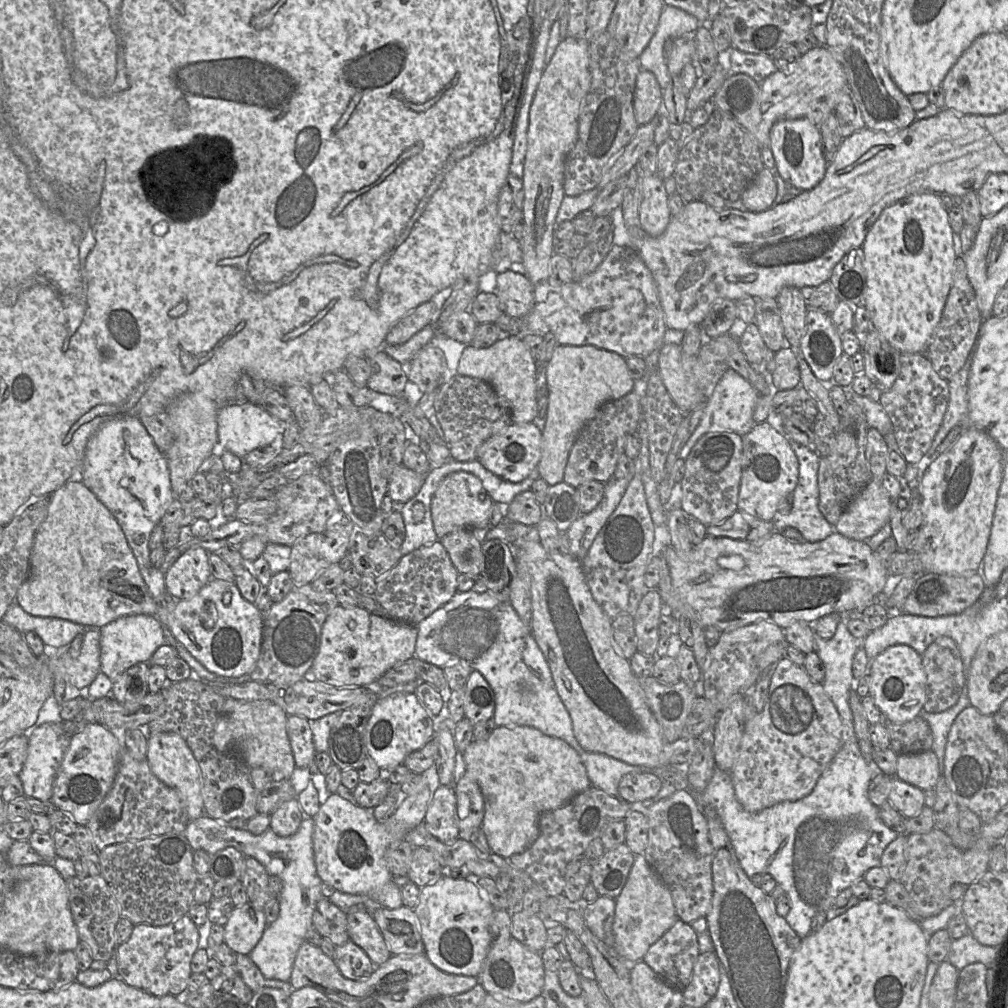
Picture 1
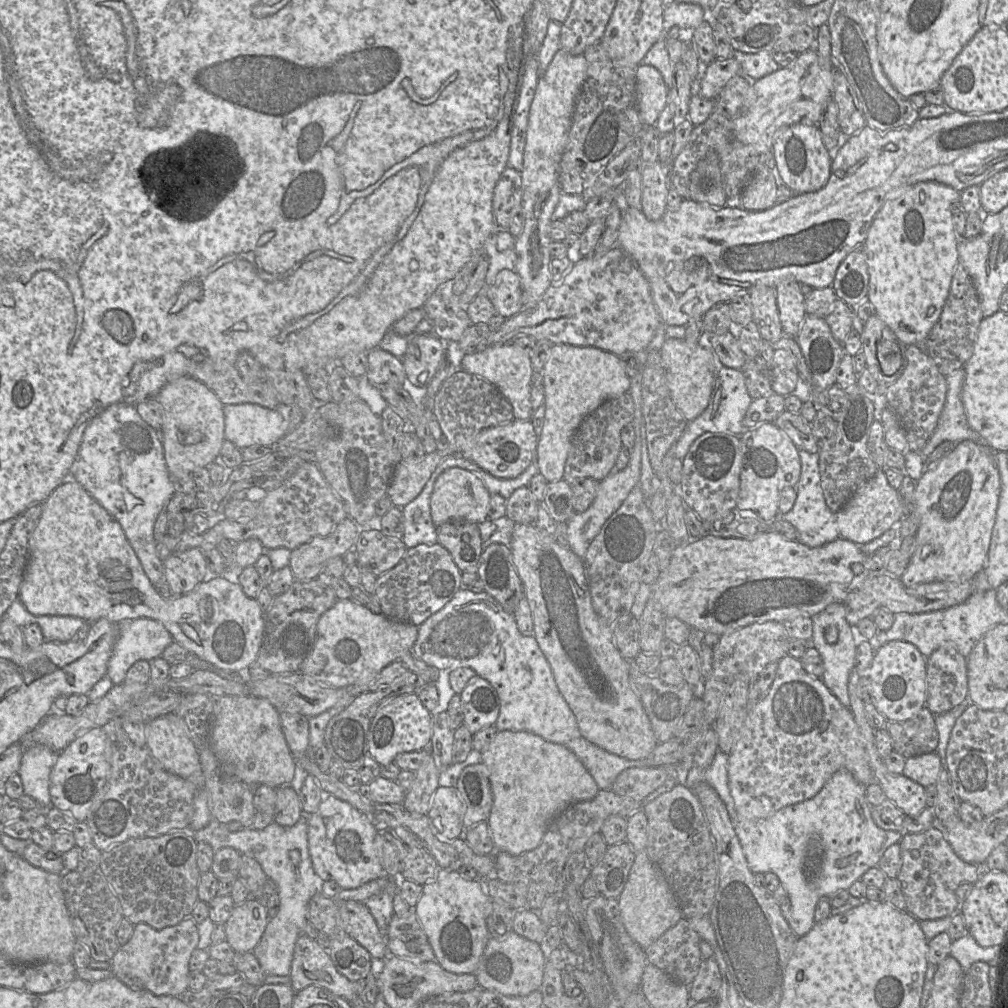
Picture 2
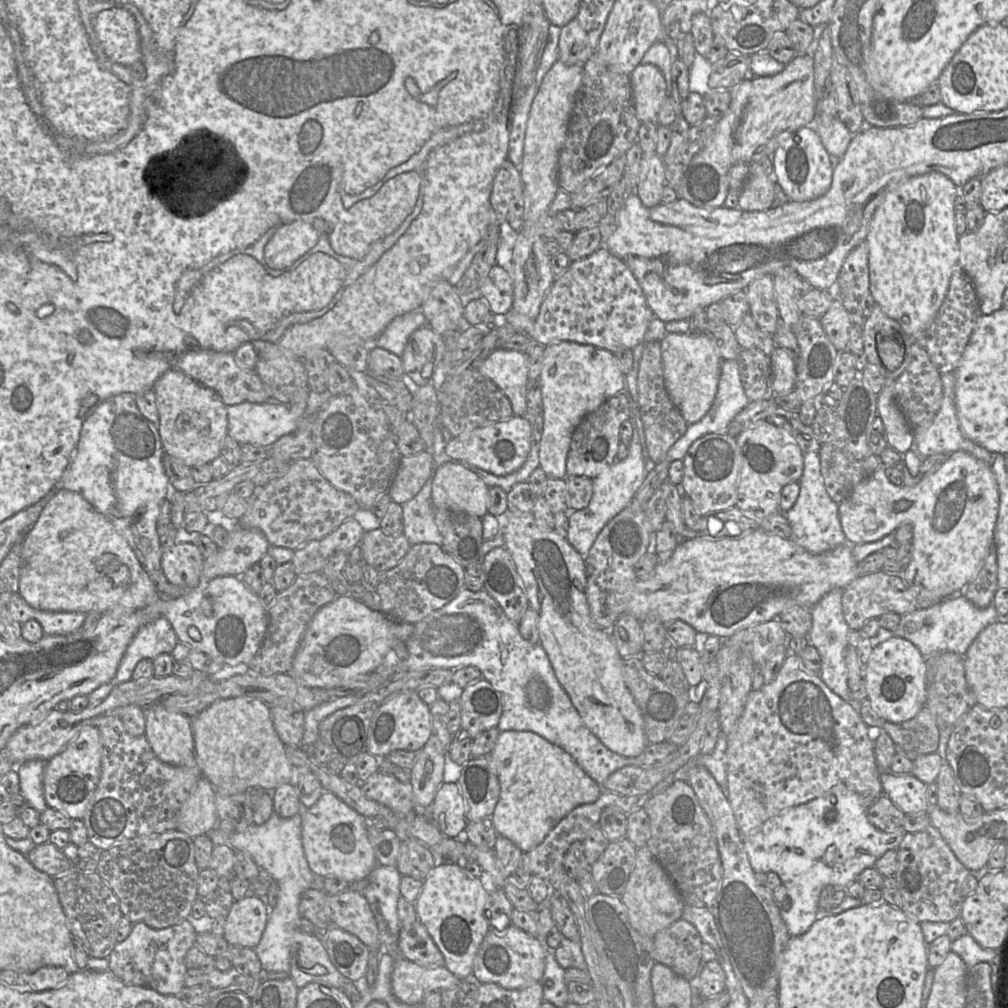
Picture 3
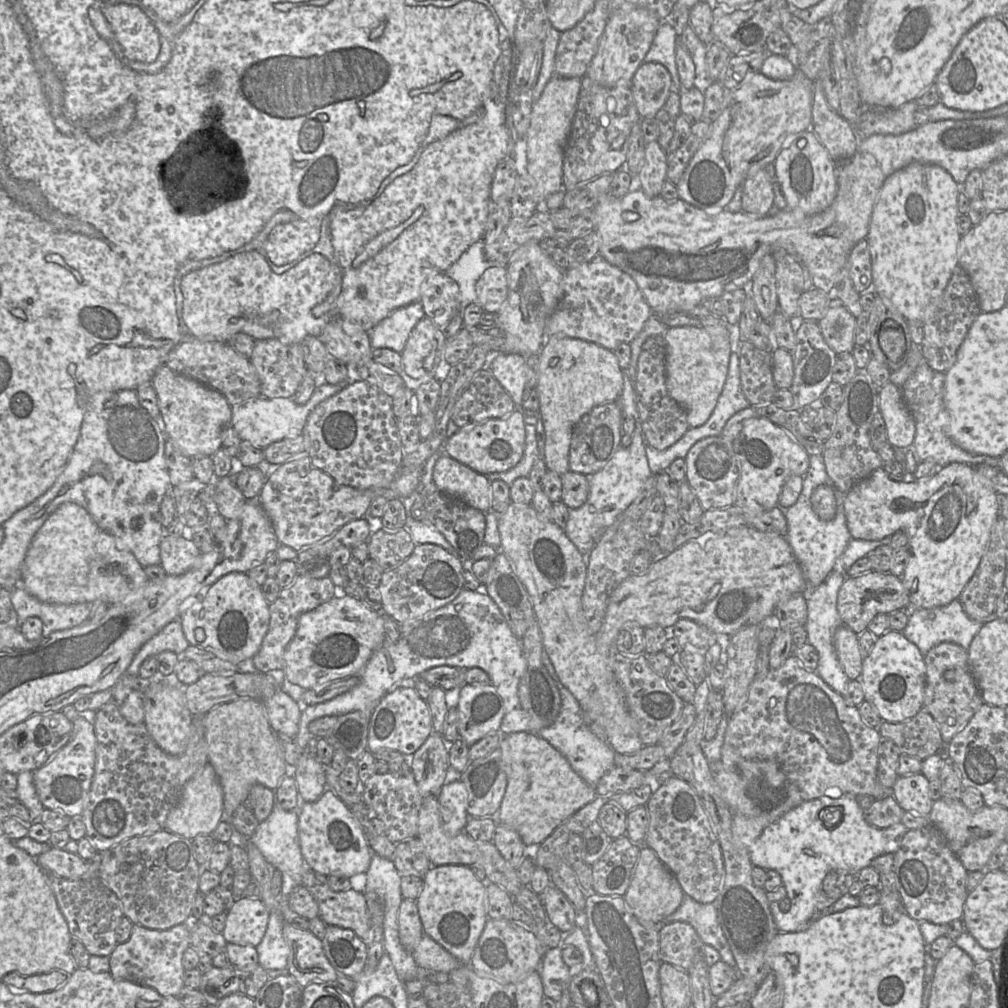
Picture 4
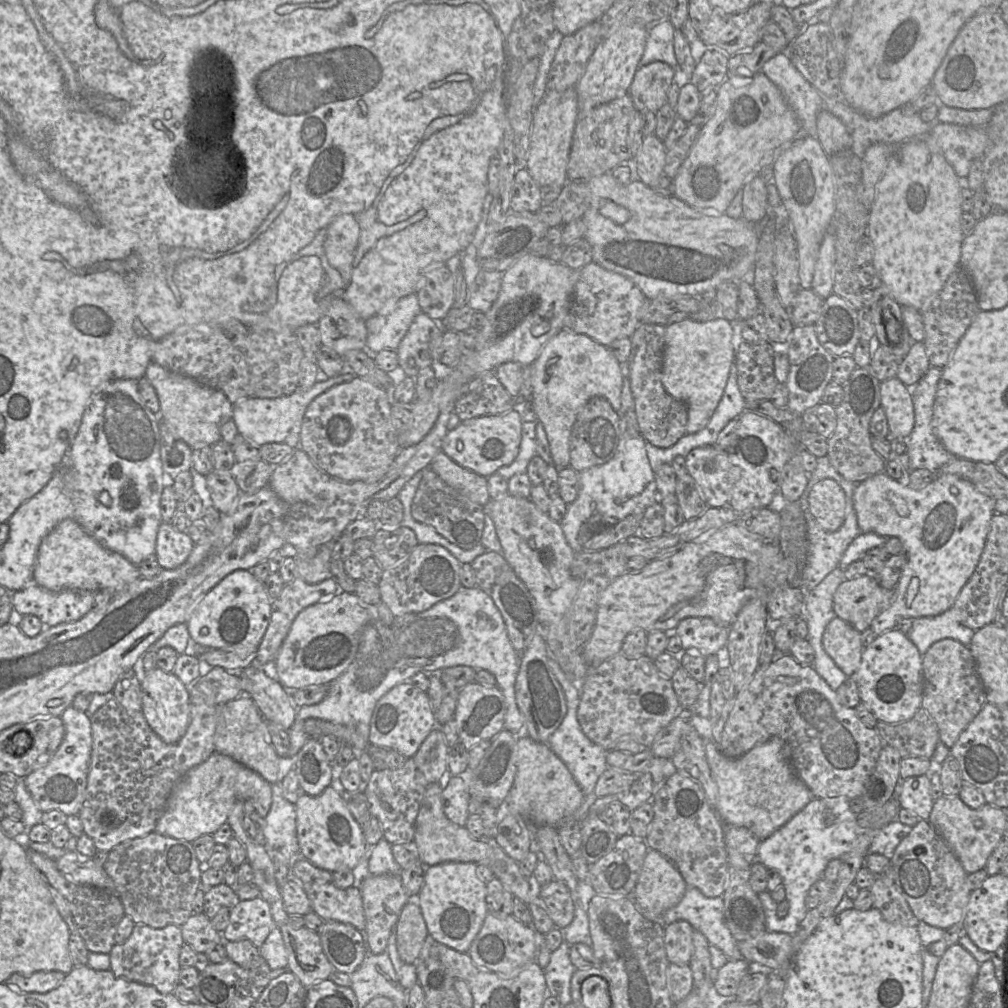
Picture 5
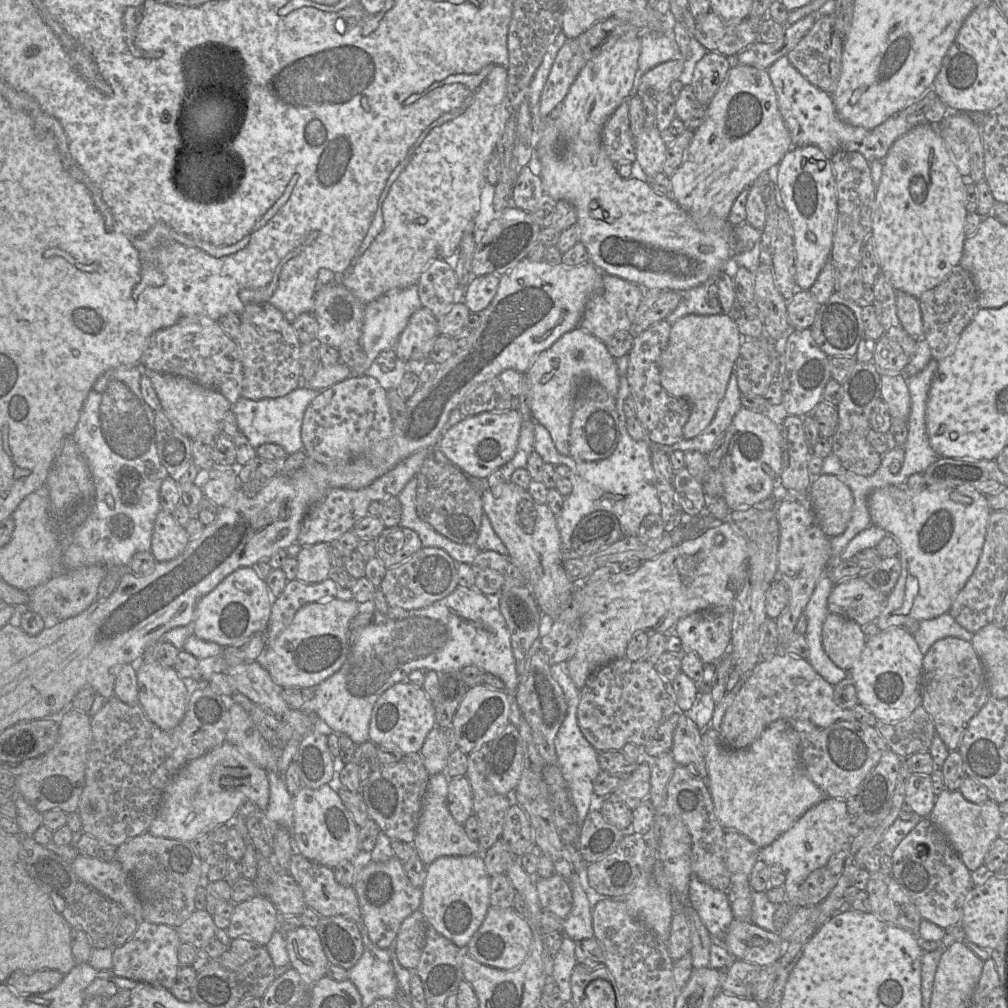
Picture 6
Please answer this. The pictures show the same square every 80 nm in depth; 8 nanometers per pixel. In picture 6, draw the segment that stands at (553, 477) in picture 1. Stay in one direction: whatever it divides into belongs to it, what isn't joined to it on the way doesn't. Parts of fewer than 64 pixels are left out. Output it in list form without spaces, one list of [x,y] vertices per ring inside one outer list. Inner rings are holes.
[[[581,327],[565,333],[550,348],[541,352],[524,374],[530,379],[532,418],[549,431],[557,451],[564,456],[569,455],[570,426],[579,385],[584,381],[596,382],[611,396],[616,399],[618,396],[619,375],[615,359],[604,342]]]

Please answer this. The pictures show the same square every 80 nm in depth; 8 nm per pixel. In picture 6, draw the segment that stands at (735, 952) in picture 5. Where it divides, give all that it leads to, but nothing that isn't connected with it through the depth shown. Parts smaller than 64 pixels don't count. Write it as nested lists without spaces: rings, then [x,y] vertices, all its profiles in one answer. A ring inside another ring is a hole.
[[[692,876],[686,902],[698,913],[711,937],[723,943],[724,935],[734,919],[728,892],[714,889]]]

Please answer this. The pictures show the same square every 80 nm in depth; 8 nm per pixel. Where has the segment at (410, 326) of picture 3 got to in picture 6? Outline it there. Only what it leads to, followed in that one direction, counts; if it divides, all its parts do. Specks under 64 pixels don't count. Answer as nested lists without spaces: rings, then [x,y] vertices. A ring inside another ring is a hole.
[[[417,284],[402,289],[393,289],[377,299],[364,304],[364,324],[360,344],[368,358],[369,367],[380,352],[395,348],[397,340],[408,324],[410,317],[422,307]]]

